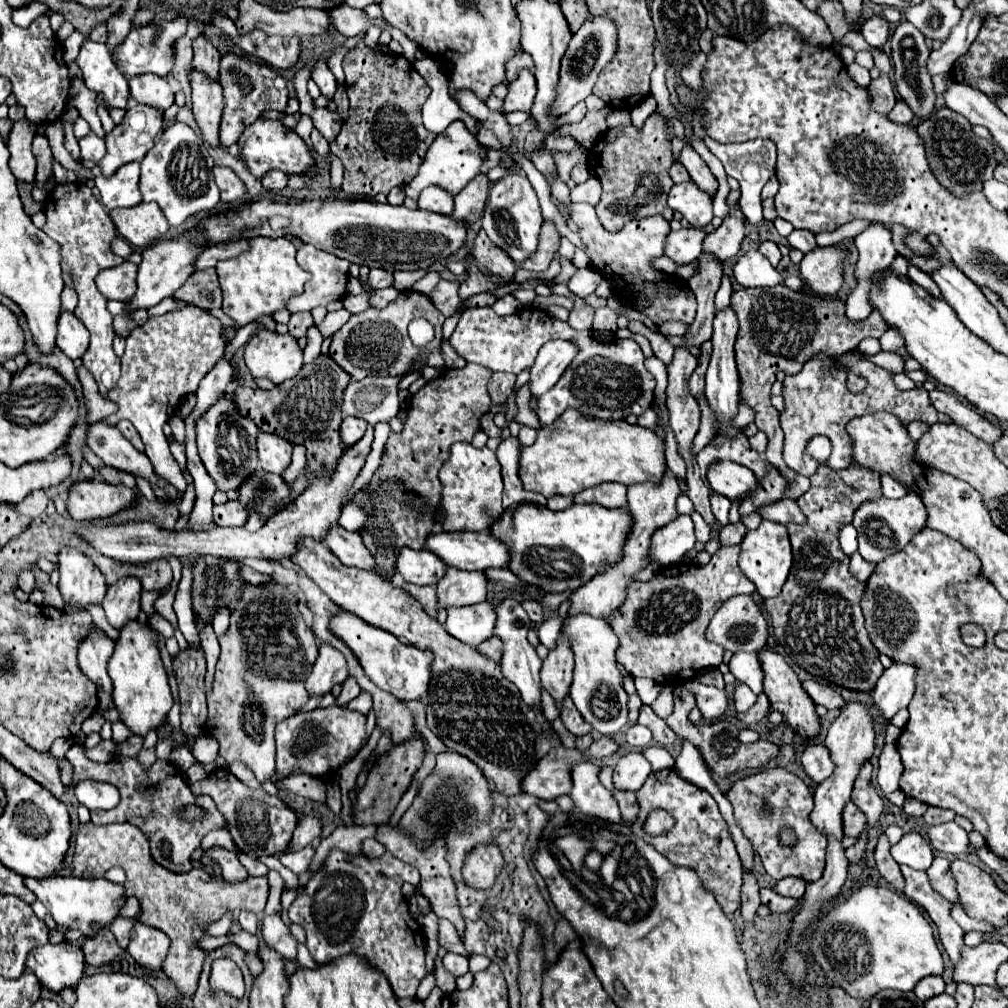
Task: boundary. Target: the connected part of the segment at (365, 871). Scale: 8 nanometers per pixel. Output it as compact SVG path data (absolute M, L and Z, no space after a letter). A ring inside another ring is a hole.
M331 849L325 867L317 871L287 915L307 931L307 949L319 965L355 953L367 961L369 967L379 969L393 993L401 997L415 997L415 991L425 977L423 933L413 917L409 917L407 901L401 893L403 883L419 884L419 871L395 859L391 853L379 859L349 855Z

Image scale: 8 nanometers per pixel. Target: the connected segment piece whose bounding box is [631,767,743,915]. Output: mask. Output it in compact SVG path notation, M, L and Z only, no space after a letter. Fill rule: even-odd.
M669 767L669 769L649 773L645 785L637 791L637 801L639 801L639 817L637 817L637 823L631 825L631 831L637 837L651 843L653 847L657 847L657 851L669 857L669 861L683 865L683 867L693 867L699 879L703 881L703 885L709 891L713 891L725 915L733 915L739 909L739 893L743 885L743 879L741 879L743 865L737 855L735 843L731 839L729 827L717 809L715 799L705 789L699 789L697 785L679 777L679 773L673 767ZM653 809L665 809L673 817L675 825L671 827L671 831L663 835L645 833L643 827L645 827L647 815Z

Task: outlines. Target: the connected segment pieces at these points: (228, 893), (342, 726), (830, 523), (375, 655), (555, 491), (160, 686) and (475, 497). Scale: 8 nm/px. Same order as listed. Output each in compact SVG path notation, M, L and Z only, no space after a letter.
M79 823L71 859L71 877L97 879L115 865L123 867L127 875L123 883L125 897L137 897L141 903L139 921L163 931L171 939L169 953L163 961L163 971L187 997L193 997L203 961L207 957L207 953L197 947L197 941L205 935L205 927L229 911L245 909L263 915L269 897L267 877L249 877L239 883L227 883L219 877L211 877L201 867L193 867L185 875L173 875L173 871L165 871L153 861L147 837L129 823L99 827L95 823Z
M327 707L291 715L275 729L277 773L287 775L295 767L301 767L305 775L333 779L341 763L361 747L361 741L365 737L365 721L367 719L361 713L349 711L345 707Z
M821 465L811 479L811 489L797 499L797 505L805 513L807 521L803 525L787 525L791 545L793 545L793 567L791 573L783 585L783 591L765 601L765 607L773 621L773 631L779 641L779 653L789 655L793 663L799 665L811 665L811 675L825 679L833 685L839 685L849 691L867 693L875 687L879 675L883 673L883 665L879 663L879 651L873 647L865 625L863 625L863 613L859 607L861 595L865 591L865 585L859 583L849 573L849 557L841 551L839 545L839 531L843 525L853 521L853 513L859 505L867 501L875 501L883 497L881 493L881 481L875 471L869 471L861 465L851 465L843 471L833 471L827 465Z
M349 611L335 613L329 621L329 631L353 651L365 675L379 689L395 695L401 701L421 699L429 689L429 675L431 675L429 667L433 659L431 651L421 651L413 645L403 645L395 635L389 635L387 631L381 631L377 627L369 627L369 623L357 619L357 615L349 615Z
M573 407L565 409L563 415L555 419L555 423L541 427L537 431L535 443L527 447L521 445L519 455L519 479L525 491L541 493L547 499L553 495L577 493L573 497L573 503L597 503L609 509L627 507L625 485L659 481L663 471L665 471L665 445L661 439L657 439L657 435L653 435L651 429L629 425L623 419L621 421L589 419L575 411Z
M133 621L121 631L121 639L115 643L115 653L109 661L109 677L115 685L115 707L121 715L121 721L133 735L145 737L151 729L159 729L163 725L173 707L173 695L159 657L157 635L145 623L139 625L139 621Z
M455 443L449 461L439 471L441 491L441 527L443 531L489 531L491 523L503 513L503 479L495 453L487 447L475 449L471 443Z

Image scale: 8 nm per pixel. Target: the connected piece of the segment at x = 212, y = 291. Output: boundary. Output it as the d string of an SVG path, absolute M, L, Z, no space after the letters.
M215 269L195 271L173 295L175 301L195 305L199 309L219 309L221 307L221 287Z

